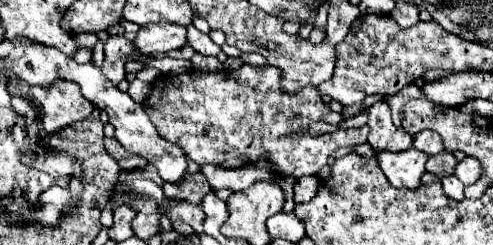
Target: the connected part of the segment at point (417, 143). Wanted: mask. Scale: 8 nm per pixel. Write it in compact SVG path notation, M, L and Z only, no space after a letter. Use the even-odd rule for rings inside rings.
M420 131L414 135L414 147L428 155L438 155L444 151L444 143L436 131Z

